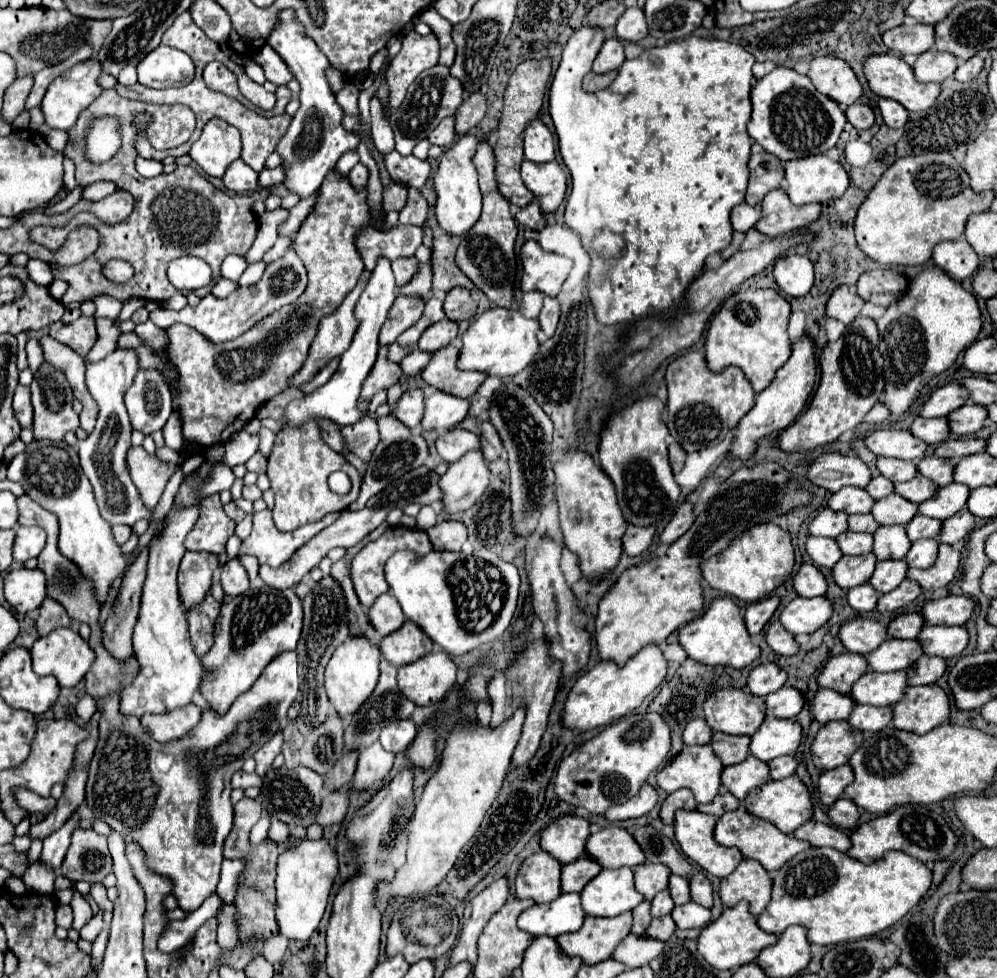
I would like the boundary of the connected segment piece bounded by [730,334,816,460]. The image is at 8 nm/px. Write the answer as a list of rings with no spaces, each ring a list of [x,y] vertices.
[[[804,334],[794,342],[792,356],[776,372],[774,382],[764,392],[758,394],[754,408],[740,420],[738,434],[734,438],[734,444],[732,444],[730,452],[734,456],[740,456],[742,460],[752,458],[754,444],[756,444],[758,438],[764,438],[772,432],[780,432],[782,428],[788,428],[798,418],[798,414],[802,412],[802,408],[808,402],[808,396],[814,388],[814,382],[816,382],[816,344],[814,344],[814,338],[810,334]]]

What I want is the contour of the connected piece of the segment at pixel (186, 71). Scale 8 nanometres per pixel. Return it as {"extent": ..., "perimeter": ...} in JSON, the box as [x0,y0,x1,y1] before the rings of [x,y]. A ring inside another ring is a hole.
{"extent":[138,46,194,88],"perimeter":[[[158,46],[138,64],[138,82],[148,88],[178,88],[194,76],[192,58],[170,46]]]}

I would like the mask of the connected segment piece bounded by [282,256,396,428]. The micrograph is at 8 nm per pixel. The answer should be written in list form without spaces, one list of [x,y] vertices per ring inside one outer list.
[[[378,258],[376,268],[370,274],[368,286],[364,288],[358,304],[356,304],[356,318],[360,320],[360,326],[354,334],[354,340],[350,344],[350,348],[340,356],[340,366],[334,372],[334,376],[320,386],[318,390],[314,390],[312,394],[306,394],[300,400],[292,400],[286,406],[286,422],[282,428],[300,428],[302,424],[310,422],[310,420],[318,420],[318,418],[326,418],[338,426],[346,426],[346,424],[354,424],[360,418],[364,418],[364,414],[360,414],[356,402],[362,390],[362,382],[368,376],[368,372],[372,370],[374,362],[376,362],[376,352],[378,352],[378,332],[380,326],[386,320],[386,314],[390,310],[390,306],[394,304],[396,298],[396,286],[394,286],[394,276],[392,276],[392,262],[388,258]]]

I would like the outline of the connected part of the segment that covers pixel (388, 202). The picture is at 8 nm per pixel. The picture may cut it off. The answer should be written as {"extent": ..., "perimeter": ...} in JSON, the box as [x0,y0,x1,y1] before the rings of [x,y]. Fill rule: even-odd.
{"extent":[384,182,406,212],"perimeter":[[[392,182],[390,190],[384,190],[384,210],[386,212],[392,208],[400,210],[404,206],[404,202],[406,202],[406,186]]]}

